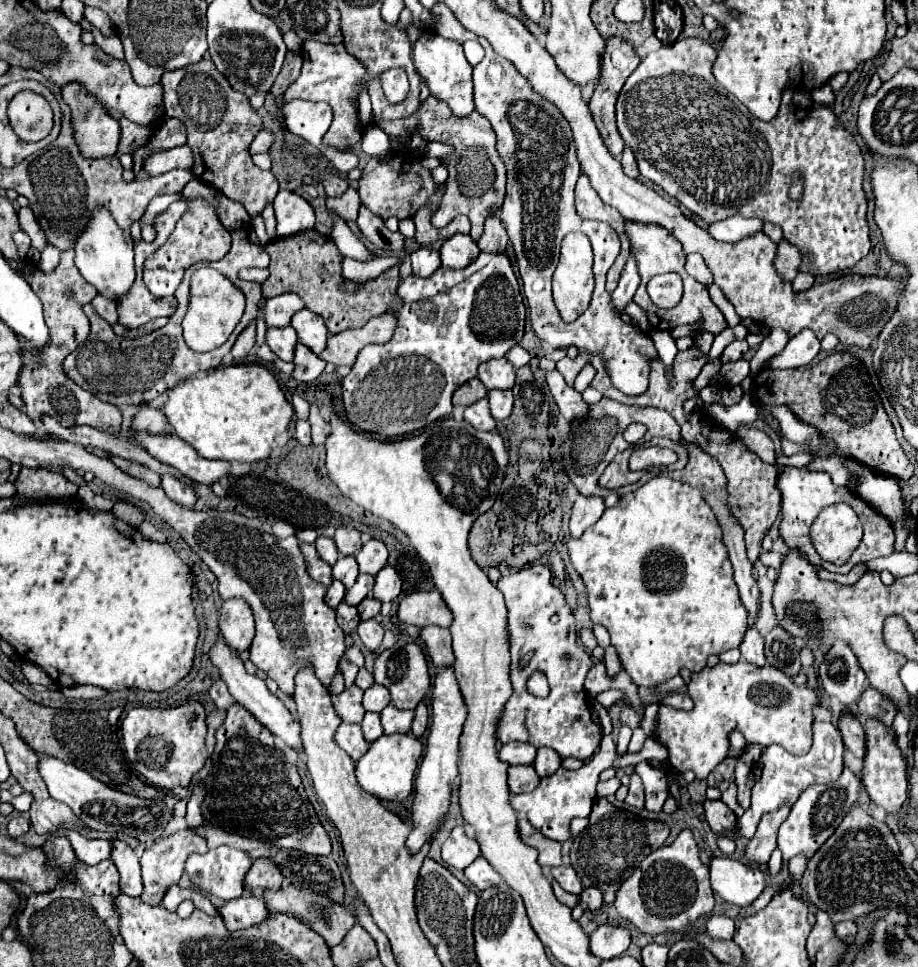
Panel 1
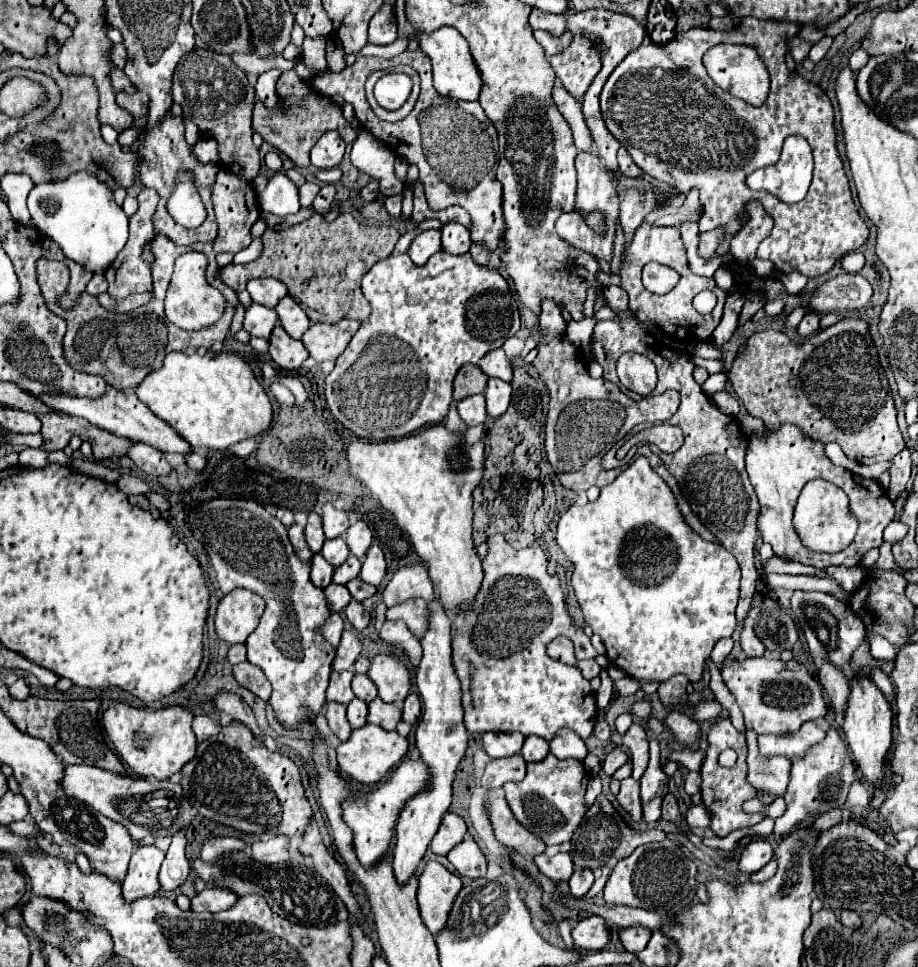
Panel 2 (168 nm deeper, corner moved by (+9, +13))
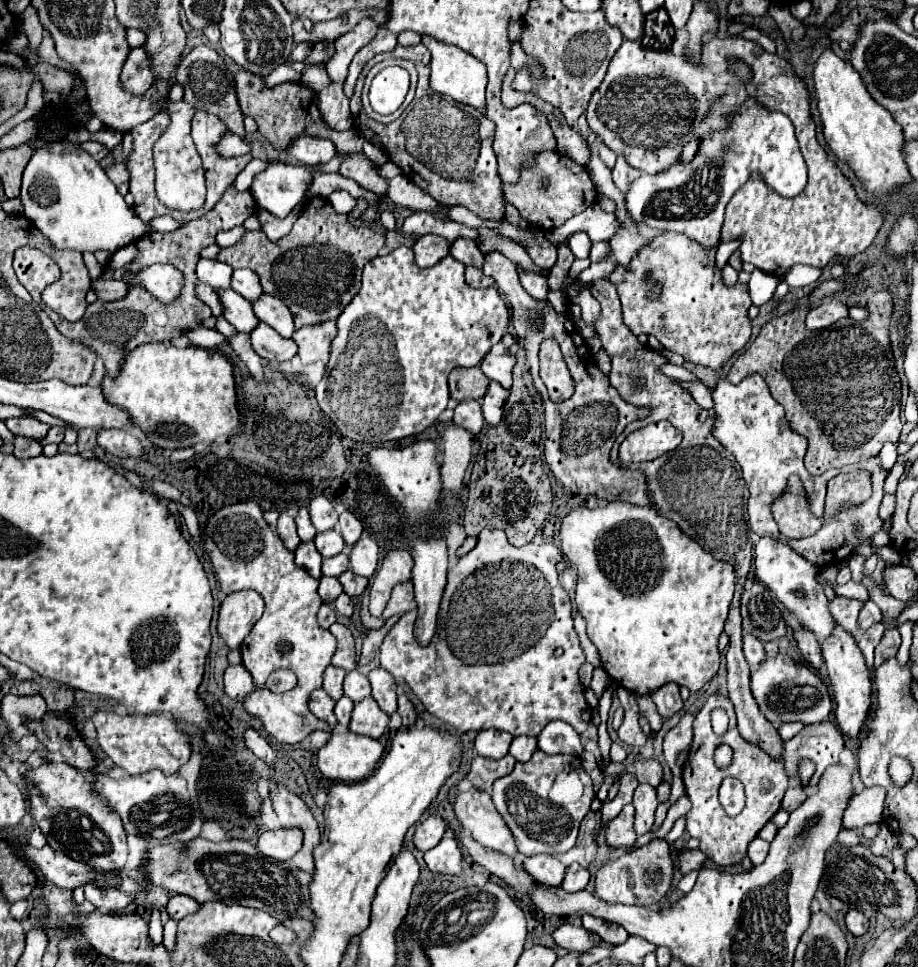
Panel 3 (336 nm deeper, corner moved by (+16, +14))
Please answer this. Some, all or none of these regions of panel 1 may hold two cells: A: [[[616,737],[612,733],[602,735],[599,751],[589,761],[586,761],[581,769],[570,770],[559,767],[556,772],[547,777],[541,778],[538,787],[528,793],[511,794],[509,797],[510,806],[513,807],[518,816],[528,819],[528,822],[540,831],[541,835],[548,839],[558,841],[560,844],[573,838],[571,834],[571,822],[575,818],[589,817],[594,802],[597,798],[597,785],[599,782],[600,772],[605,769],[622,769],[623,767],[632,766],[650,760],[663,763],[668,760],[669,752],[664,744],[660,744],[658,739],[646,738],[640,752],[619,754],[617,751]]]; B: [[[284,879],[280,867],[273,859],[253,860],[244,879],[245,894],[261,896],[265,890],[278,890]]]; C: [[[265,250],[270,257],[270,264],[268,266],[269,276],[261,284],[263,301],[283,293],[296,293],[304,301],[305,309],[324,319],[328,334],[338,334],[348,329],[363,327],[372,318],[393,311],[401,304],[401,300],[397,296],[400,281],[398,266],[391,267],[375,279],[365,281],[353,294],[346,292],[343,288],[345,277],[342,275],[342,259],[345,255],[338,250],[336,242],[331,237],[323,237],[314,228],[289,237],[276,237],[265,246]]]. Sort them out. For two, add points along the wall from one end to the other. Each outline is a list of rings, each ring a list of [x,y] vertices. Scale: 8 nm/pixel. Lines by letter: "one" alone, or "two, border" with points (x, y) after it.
A: one
B: one
C: one

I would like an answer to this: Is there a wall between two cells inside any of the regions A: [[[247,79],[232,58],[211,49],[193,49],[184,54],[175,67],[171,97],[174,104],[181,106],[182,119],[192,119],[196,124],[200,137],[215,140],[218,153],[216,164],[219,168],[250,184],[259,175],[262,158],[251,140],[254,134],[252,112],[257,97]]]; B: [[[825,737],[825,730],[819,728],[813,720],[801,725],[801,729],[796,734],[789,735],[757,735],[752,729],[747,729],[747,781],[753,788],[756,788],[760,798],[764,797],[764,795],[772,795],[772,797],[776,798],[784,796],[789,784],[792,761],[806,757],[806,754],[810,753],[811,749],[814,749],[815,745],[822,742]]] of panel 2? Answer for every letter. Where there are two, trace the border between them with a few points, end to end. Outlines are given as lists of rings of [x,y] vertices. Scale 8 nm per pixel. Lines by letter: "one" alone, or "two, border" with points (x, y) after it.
A: one
B: two, border (758, 735), (756, 737), (756, 752), (762, 759), (783, 756), (791, 761)

